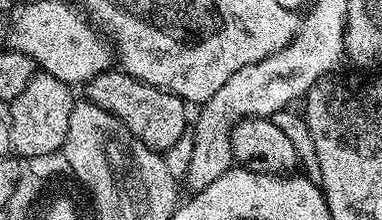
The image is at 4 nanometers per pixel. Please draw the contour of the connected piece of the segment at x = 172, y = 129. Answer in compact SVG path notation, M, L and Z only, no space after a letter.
M122 69L102 71L98 76L90 79L83 90L83 97L87 101L98 104L98 108L106 108L106 112L118 116L118 120L122 120L122 124L130 128L134 137L142 140L142 144L146 144L146 148L151 150L167 152L189 129L189 107L184 99L132 78Z

